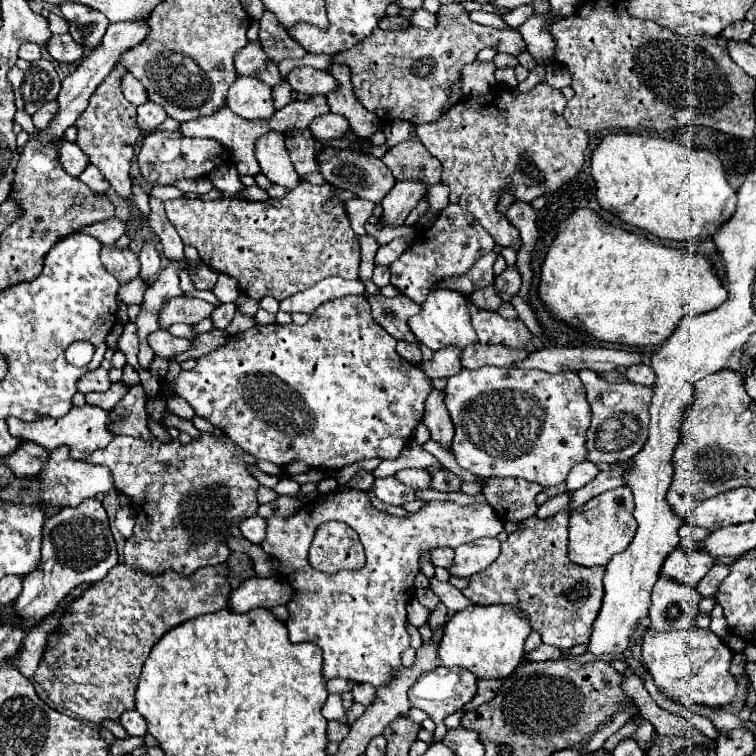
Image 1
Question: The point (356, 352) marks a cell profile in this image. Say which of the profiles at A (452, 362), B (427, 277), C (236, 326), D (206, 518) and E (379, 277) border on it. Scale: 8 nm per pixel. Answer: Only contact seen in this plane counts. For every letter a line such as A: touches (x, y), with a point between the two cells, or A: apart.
A: touches (424, 372)
B: apart
C: touches (244, 330)
D: touches (239, 446)
E: apart

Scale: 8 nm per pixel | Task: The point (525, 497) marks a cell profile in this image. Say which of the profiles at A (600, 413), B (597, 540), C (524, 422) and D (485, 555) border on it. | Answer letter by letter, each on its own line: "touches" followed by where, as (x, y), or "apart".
A: apart
B: apart
C: touches (517, 478)
D: apart

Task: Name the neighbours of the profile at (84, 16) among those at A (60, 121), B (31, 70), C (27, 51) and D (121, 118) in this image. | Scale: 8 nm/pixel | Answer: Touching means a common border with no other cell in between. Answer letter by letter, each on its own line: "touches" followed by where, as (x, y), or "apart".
A: touches (102, 36)
B: apart
C: apart
D: apart

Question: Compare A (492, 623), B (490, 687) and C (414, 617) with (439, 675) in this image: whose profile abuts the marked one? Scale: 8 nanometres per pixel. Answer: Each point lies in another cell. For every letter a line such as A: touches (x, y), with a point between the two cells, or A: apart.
A: touches (460, 667)
B: touches (473, 695)
C: apart

